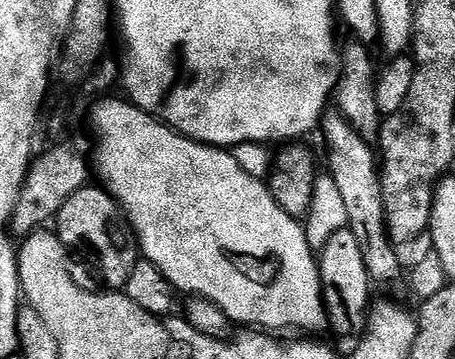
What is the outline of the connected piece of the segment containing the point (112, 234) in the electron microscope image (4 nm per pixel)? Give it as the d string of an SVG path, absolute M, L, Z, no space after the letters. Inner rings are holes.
M85 187L70 195L54 218L54 232L65 249L81 249L96 260L109 290L123 290L138 260L138 242L120 204L103 187ZM56 225L56 226L55 226Z

